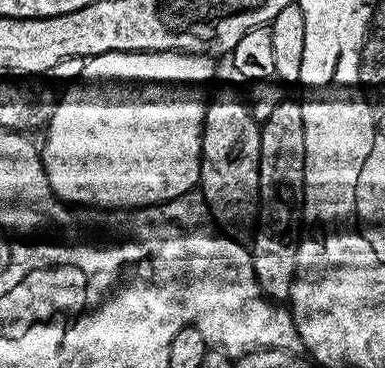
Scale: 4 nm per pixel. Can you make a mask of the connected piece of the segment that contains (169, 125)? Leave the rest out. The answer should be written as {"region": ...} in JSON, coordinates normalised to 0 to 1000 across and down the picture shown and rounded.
{"region":[[[460,136],[431,141],[275,141],[216,171],[218,215],[200,234],[187,234],[166,255],[158,277],[135,293],[135,318],[119,345],[125,367],[109,386],[114,465],[130,489],[130,511],[156,546],[200,565],[268,565],[273,571],[361,571],[366,560],[408,560],[413,549],[439,549],[483,522],[512,514],[519,500],[519,416],[525,413],[525,367],[530,367],[530,318],[540,277],[530,266],[530,231],[561,201],[558,155],[538,147],[486,147]]]}

